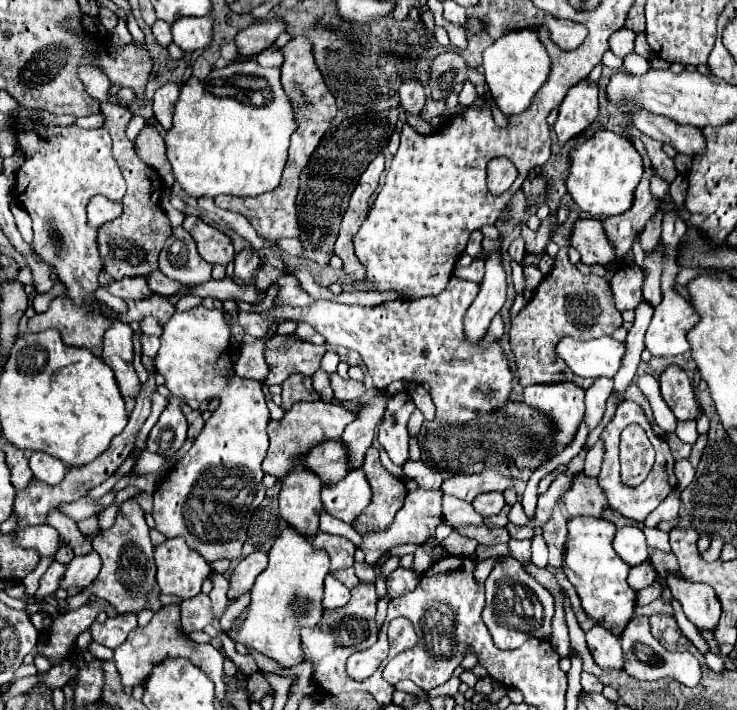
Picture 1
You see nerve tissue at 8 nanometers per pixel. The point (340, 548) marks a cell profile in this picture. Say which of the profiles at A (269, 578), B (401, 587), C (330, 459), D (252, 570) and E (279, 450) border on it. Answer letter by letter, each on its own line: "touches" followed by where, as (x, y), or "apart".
A: touches (325, 552)
B: apart
C: apart
D: apart
E: apart

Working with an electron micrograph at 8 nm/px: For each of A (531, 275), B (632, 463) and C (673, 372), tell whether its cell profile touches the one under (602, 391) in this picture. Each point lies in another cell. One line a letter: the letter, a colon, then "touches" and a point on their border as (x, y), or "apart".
A: apart
B: apart
C: apart

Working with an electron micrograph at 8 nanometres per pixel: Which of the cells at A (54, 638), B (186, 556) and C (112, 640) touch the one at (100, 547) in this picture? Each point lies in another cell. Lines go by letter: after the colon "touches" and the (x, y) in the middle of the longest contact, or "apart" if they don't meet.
A: touches (109, 604)
B: touches (155, 566)
C: touches (126, 613)

